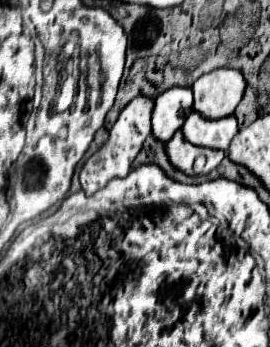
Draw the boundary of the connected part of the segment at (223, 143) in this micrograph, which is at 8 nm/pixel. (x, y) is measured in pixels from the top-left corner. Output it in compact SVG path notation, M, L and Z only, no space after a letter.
M190 113L190 117L182 125L182 135L188 143L222 151L228 149L236 133L238 133L238 121L234 115L218 121L206 121L204 117L198 117L198 113Z

